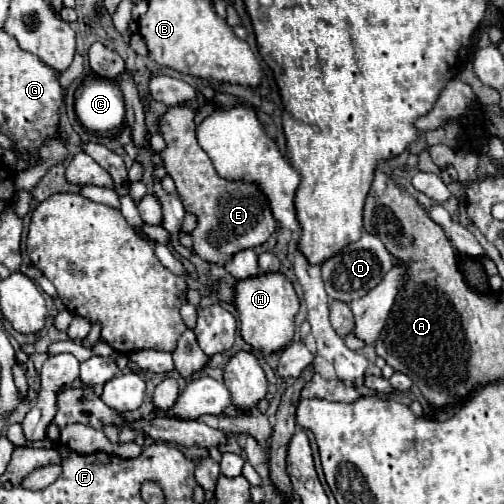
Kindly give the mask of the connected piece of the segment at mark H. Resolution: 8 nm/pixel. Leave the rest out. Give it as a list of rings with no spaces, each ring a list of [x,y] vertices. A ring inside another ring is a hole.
[[[266,274],[248,280],[240,280],[236,284],[236,308],[240,314],[240,334],[252,346],[254,352],[264,356],[278,354],[292,342],[294,336],[294,316],[300,308],[298,296],[292,288],[292,282],[280,274]]]

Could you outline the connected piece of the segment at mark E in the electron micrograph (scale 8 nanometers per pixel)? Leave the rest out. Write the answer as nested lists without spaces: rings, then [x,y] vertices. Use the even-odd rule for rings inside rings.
[[[174,106],[174,108],[170,108],[162,116],[162,120],[160,120],[160,134],[166,140],[166,150],[162,152],[162,158],[164,158],[164,168],[168,170],[168,174],[172,176],[172,180],[176,184],[176,190],[180,194],[180,200],[182,200],[184,208],[188,212],[192,212],[192,214],[198,216],[198,226],[192,232],[194,252],[202,260],[206,260],[210,264],[224,266],[226,262],[232,260],[232,256],[236,252],[264,244],[276,232],[276,220],[274,220],[274,216],[270,212],[270,206],[268,206],[266,196],[260,192],[258,186],[244,184],[244,182],[234,182],[234,180],[224,180],[224,178],[220,178],[216,174],[216,170],[214,170],[208,154],[200,148],[200,144],[196,140],[194,114],[196,112],[190,110],[190,108],[186,108],[186,106]]]

